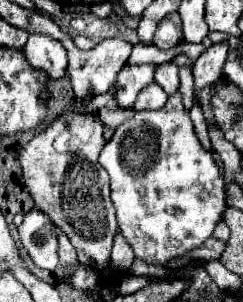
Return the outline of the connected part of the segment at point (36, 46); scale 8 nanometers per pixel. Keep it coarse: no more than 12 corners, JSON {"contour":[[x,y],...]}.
{"contour":[[32,33],[24,47],[28,63],[52,79],[66,73],[64,45]]}

